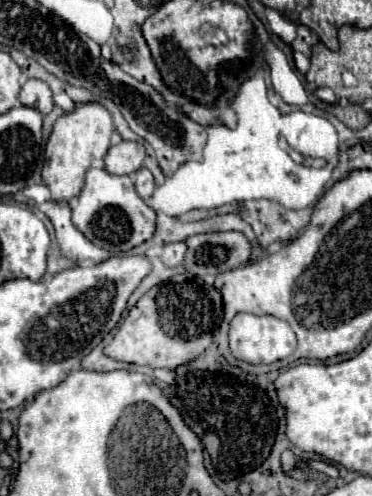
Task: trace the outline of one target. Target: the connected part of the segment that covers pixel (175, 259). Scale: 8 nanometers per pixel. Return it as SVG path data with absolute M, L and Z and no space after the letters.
M175 242L175 244L167 244L163 248L163 254L161 254L161 262L167 266L167 268L175 268L183 262L183 256L185 256L185 242Z

